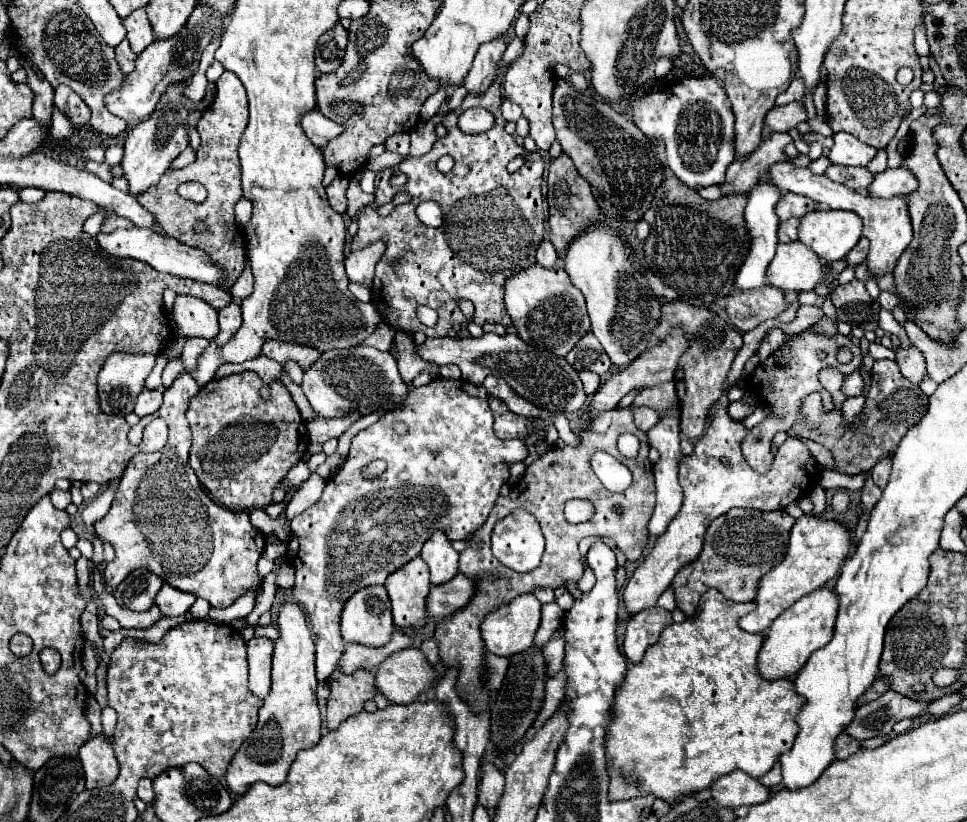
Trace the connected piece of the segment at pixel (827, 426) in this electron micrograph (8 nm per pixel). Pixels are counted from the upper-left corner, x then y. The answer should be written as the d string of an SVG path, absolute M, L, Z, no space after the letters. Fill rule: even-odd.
M878 360L874 364L872 384L866 394L864 408L852 422L852 428L844 426L842 410L824 414L820 408L818 396L820 396L818 392L812 392L808 398L804 398L806 404L802 408L802 420L788 434L798 434L826 446L834 456L834 470L848 476L854 476L854 474L860 474L862 470L872 468L886 454L894 452L900 438L908 432L908 428L916 424L928 410L926 394L916 384L902 378L894 360Z

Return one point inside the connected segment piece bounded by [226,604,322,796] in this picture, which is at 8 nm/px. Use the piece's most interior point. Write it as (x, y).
(290, 720)

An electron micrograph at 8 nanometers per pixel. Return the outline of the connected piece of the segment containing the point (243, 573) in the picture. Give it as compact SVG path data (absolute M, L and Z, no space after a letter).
M182 376L164 390L162 408L132 426L128 438L136 444L142 440L142 430L148 422L164 418L170 430L168 442L162 450L134 456L128 462L112 508L94 524L94 532L116 550L116 558L104 568L104 582L108 588L116 588L132 570L146 568L158 574L166 584L208 600L214 608L228 608L248 590L252 590L256 598L260 596L262 578L256 564L266 544L264 534L250 524L250 514L218 506L202 490L188 464L192 432L184 414L190 398L198 390L200 386L196 380Z

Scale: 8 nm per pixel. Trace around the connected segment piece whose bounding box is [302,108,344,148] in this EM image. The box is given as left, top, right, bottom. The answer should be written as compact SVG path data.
M314 108L314 110L310 110L310 112L304 112L304 116L302 116L302 130L306 132L306 136L308 136L318 148L322 148L328 140L332 140L332 138L336 138L338 134L342 134L344 128L342 128L342 124L336 124L336 122L324 118L324 116L320 114L320 110Z

